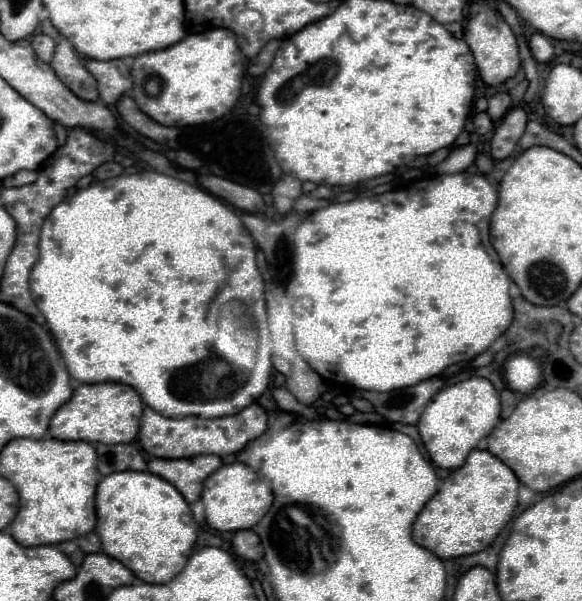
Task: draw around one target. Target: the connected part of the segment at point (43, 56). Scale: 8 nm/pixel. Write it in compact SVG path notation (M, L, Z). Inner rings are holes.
M39 33L39 35L33 35L33 37L31 37L31 47L33 47L35 55L37 55L41 61L49 63L49 61L51 61L51 57L53 57L55 41L53 41L49 35Z

